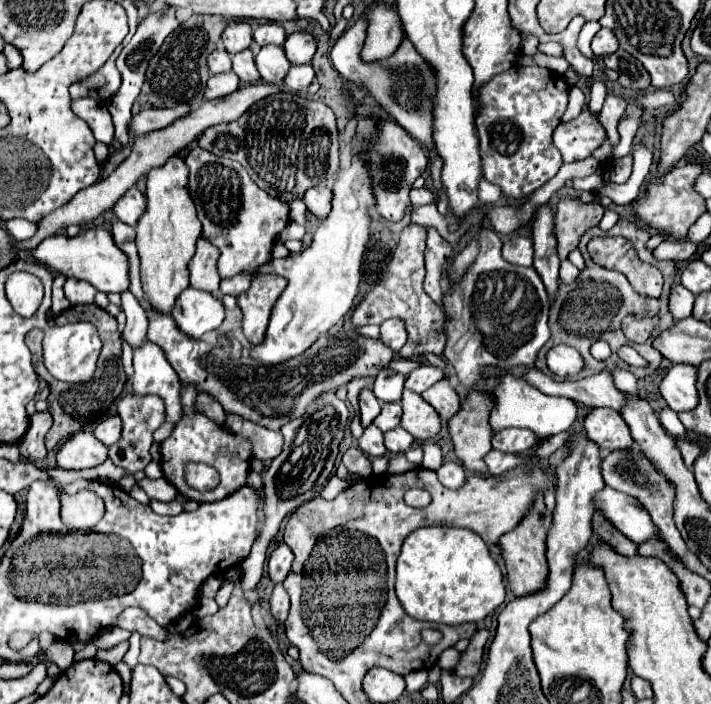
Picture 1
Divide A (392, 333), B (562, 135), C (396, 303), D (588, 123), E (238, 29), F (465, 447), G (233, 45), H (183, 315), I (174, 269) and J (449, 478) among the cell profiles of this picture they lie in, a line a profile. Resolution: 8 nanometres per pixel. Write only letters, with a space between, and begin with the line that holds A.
A
B D
C
E G
F
H
I
J

